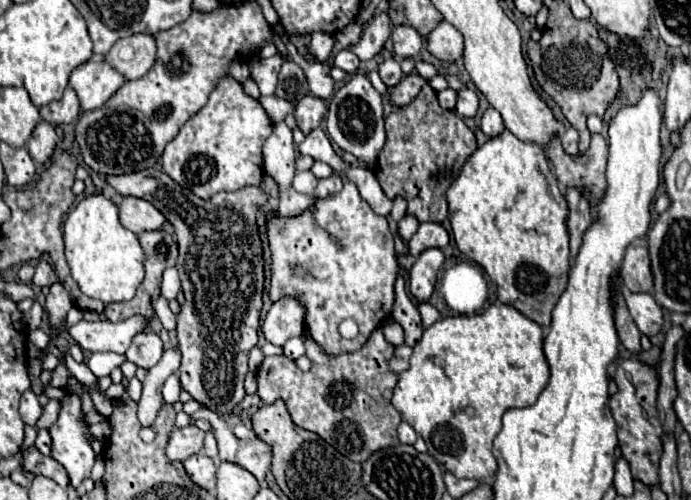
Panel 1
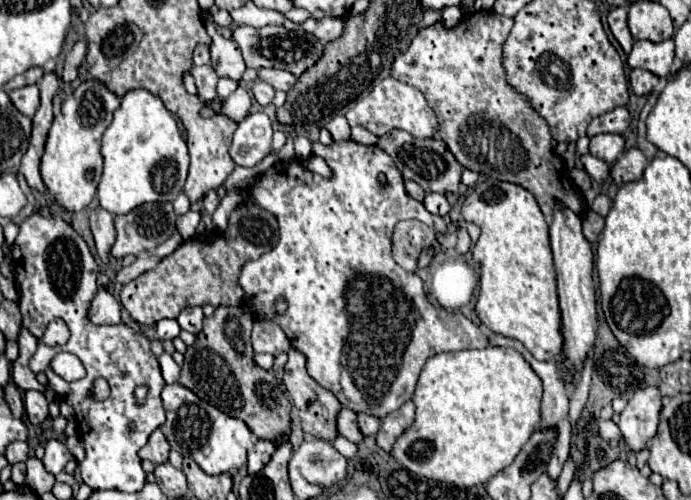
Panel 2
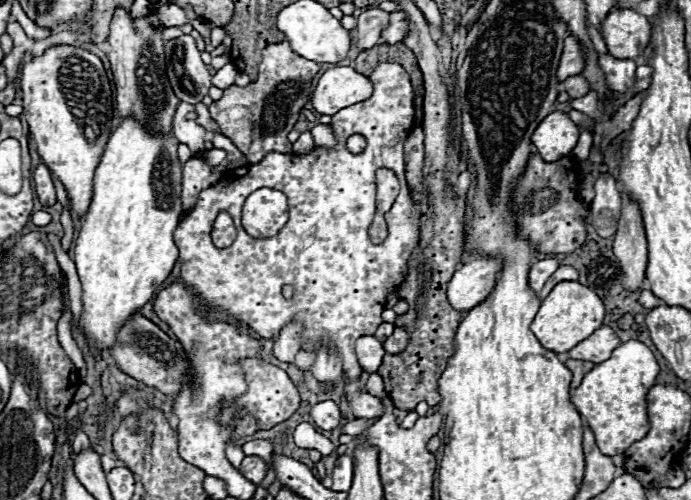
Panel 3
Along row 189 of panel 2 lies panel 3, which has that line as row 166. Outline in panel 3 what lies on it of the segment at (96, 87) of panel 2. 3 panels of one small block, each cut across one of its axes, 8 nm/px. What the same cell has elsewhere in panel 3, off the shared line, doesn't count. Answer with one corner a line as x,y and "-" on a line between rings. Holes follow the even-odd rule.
52,46
42,56
22,66
20,76
22,100
24,100
24,118
30,128
30,136
38,146
38,154
48,166
50,174
58,178
72,204
72,216
84,218
90,208
92,188
94,188
94,170
102,158
104,146
112,132
112,90
106,70
98,56
76,48
76,46

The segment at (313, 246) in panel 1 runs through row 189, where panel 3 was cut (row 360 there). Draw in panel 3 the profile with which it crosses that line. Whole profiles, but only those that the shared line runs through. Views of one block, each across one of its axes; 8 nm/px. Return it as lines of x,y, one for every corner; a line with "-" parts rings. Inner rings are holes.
384,62
378,64
370,80
374,84
374,94
368,100
342,108
332,116
330,126
334,128
338,138
338,144
332,150
314,148
310,154
304,156
270,152
262,162
254,166
244,166
224,172
216,186
200,192
196,208
188,210
186,218
178,224
174,232
174,242
180,248
180,260
182,260
180,278
190,290
202,296
208,306
222,308
232,318
246,322
260,338
276,338
286,322
302,320
304,322
302,348
314,350
318,338
328,336
328,340
334,342
334,348
340,348
338,352
342,354
344,360
344,376
350,382
356,382
358,376
362,374
362,368
356,360
354,342
364,334
374,334
378,324
382,324
380,312
384,310
386,294
396,290
404,278
406,262
420,238
418,220
422,216
416,212
416,204
408,196
408,186
404,178
404,140
408,138
414,120
414,90
410,84
410,76
400,64
-
352,134
362,134
366,138
368,146
364,152
352,154
346,148
346,138
-
378,168
390,168
396,172
396,176
400,178
400,194
392,204
392,208
384,214
388,224
386,240
382,244
372,244
372,240
368,238
368,228
376,214
374,172
-
258,188
282,190
288,196
288,204
290,204
290,222
280,230
278,236
268,240
250,238
240,224
242,204
246,196
250,196
250,192
-
220,210
226,210
234,218
234,226
238,230
234,244
224,250
216,248
210,238
212,224
-
284,284
294,286
294,296
290,300
282,296

